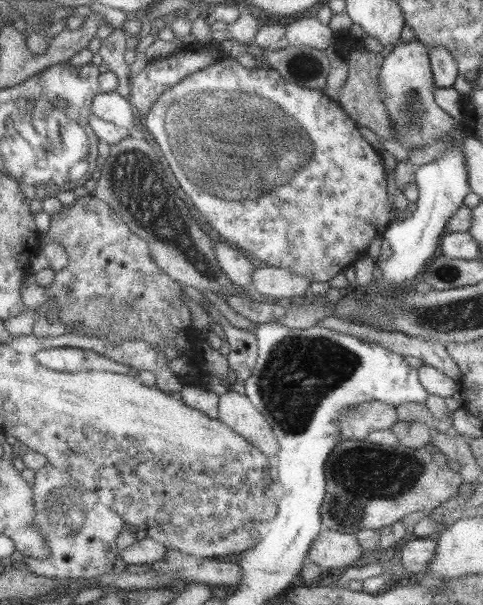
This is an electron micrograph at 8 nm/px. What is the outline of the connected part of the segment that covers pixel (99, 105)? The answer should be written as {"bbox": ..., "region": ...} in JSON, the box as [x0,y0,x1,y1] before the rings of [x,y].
{"bbox":[89,91,136,133],"region":[[[115,91],[110,93],[99,92],[94,95],[90,103],[89,112],[89,115],[96,115],[134,133],[132,125],[132,120],[134,123],[136,118],[134,109],[128,100],[115,93]]]}

